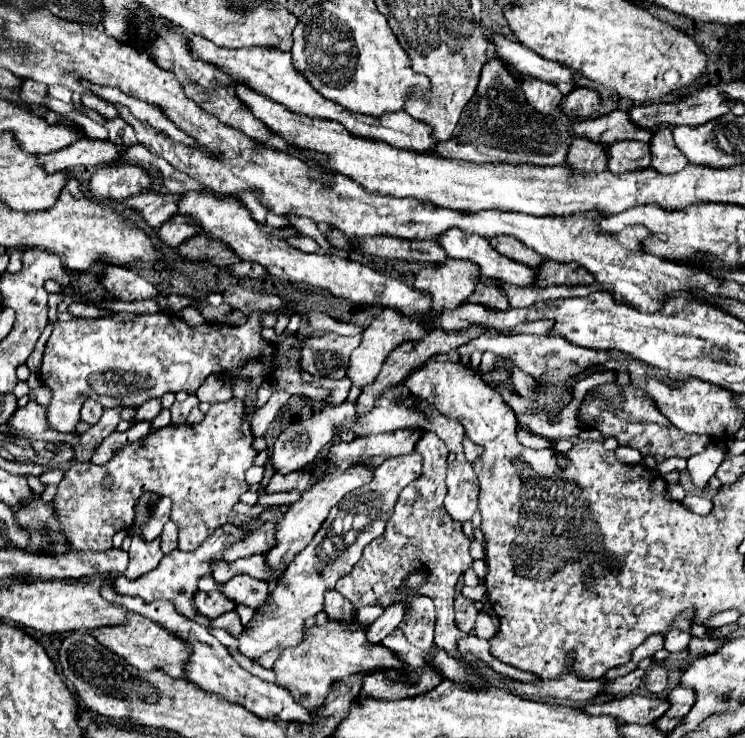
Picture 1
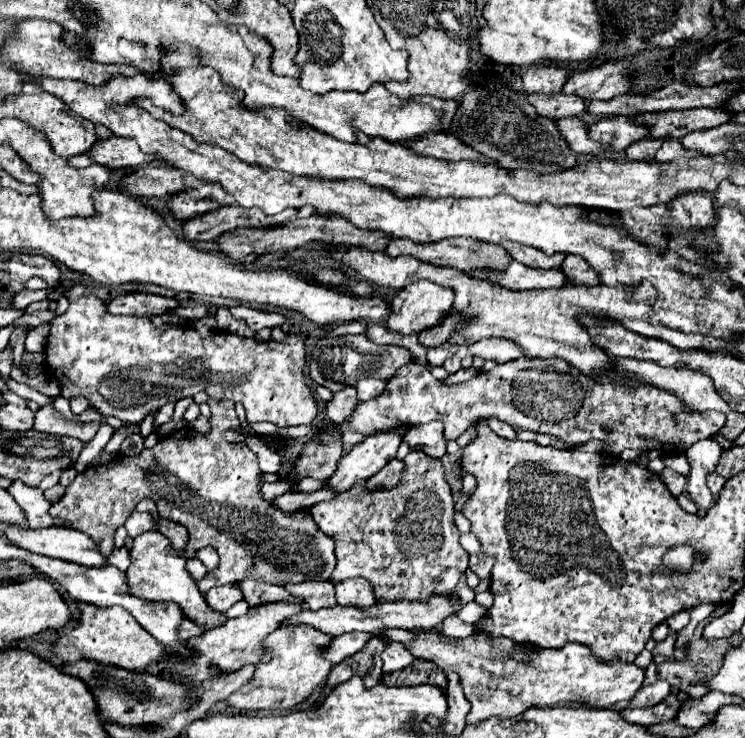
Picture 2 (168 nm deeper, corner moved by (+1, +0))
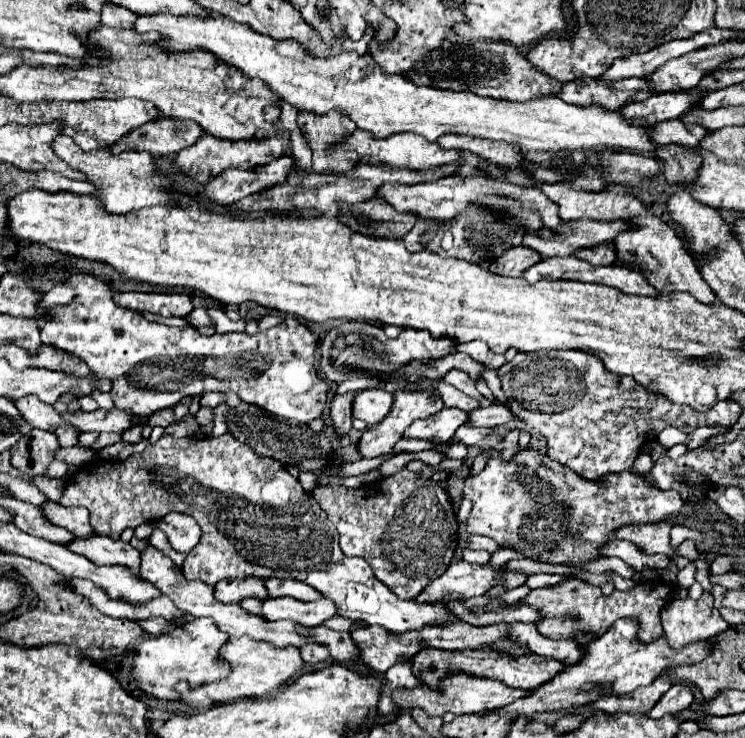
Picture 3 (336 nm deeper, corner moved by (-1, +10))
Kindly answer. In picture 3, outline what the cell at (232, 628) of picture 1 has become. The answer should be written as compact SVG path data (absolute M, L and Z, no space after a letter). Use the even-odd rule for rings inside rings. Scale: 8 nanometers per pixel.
M149 618L147 620L143 620L143 622L139 622L141 626L143 626L143 630L148 632L149 634L159 635L162 634L161 630L168 630L172 626L170 621L165 621L164 618Z

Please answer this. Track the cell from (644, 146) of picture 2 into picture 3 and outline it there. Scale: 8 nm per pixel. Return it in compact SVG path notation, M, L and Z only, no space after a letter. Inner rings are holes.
M677 118L677 120L667 120L667 122L655 124L651 130L651 142L655 142L657 146L665 146L665 144L675 142L675 144L695 148L695 146L699 146L699 142L705 134L707 134L707 130L703 126L685 124Z

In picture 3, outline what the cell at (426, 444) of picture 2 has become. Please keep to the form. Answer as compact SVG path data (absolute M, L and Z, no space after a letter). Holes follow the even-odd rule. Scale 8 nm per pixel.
M443 408L431 418L415 420L407 430L405 438L423 438L431 442L447 442L455 430L467 422L467 412L459 408Z

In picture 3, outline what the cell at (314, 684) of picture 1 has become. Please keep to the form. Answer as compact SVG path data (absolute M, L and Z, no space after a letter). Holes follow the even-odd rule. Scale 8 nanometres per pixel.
M229 638L227 644L221 648L221 658L225 658L233 672L219 680L219 682L211 682L211 684L203 684L195 690L191 690L185 682L179 682L175 686L175 690L181 694L181 700L185 704L189 704L191 708L209 708L211 704L223 704L223 702L235 702L235 700L243 700L243 698L261 698L261 696L269 696L275 694L283 684L287 684L289 678L297 676L301 672L301 668L305 666L301 652L297 646L287 646L287 648L277 648L271 646L267 642L255 642L253 638Z

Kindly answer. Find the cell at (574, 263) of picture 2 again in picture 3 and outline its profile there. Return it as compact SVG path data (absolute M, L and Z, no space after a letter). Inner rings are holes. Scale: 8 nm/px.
M599 244L599 246L591 246L587 250L575 250L575 256L579 260L585 260L593 266L609 266L615 262L615 244Z

